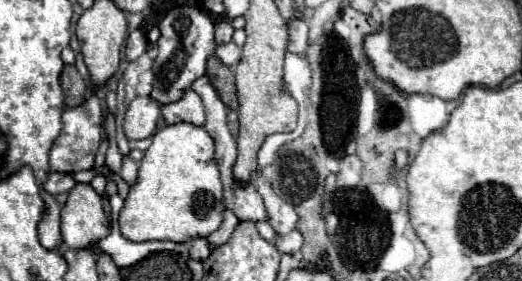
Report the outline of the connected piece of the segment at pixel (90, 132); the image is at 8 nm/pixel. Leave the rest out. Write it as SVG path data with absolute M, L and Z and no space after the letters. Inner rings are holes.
M90 96L82 106L64 110L62 130L50 148L50 170L78 172L92 168L100 140L102 140L102 106L96 96Z

